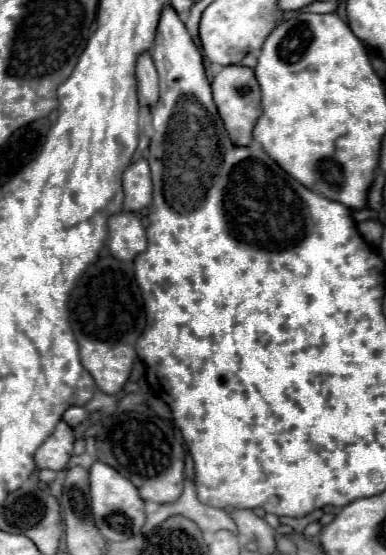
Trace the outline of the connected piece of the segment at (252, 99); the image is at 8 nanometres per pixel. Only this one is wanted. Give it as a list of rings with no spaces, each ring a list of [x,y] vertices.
[[[229,64],[213,78],[211,88],[213,88],[213,100],[217,106],[217,112],[229,132],[229,138],[237,146],[249,146],[253,140],[251,136],[253,126],[261,116],[261,90],[253,68],[241,66],[241,64]]]

